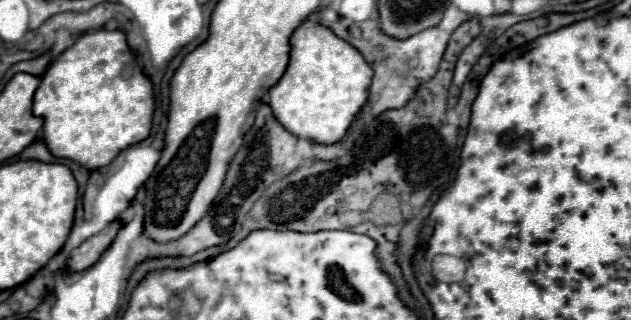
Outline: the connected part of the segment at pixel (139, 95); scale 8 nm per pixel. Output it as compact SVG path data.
M93 30L59 54L41 76L33 114L45 120L43 142L57 158L69 158L89 170L107 166L117 154L145 140L153 126L153 82L141 70L121 30Z

